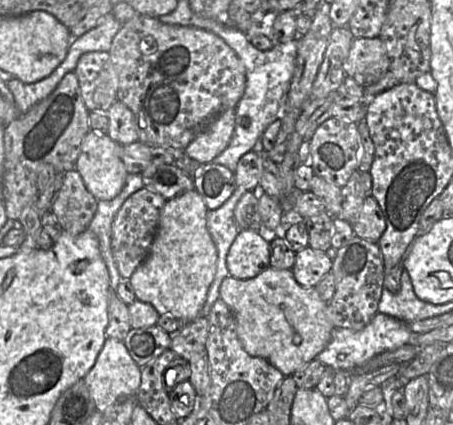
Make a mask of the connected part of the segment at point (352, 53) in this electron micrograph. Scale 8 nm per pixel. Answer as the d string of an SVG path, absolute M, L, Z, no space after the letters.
M380 37L354 38L343 68L362 87L378 82L390 68L385 43Z

